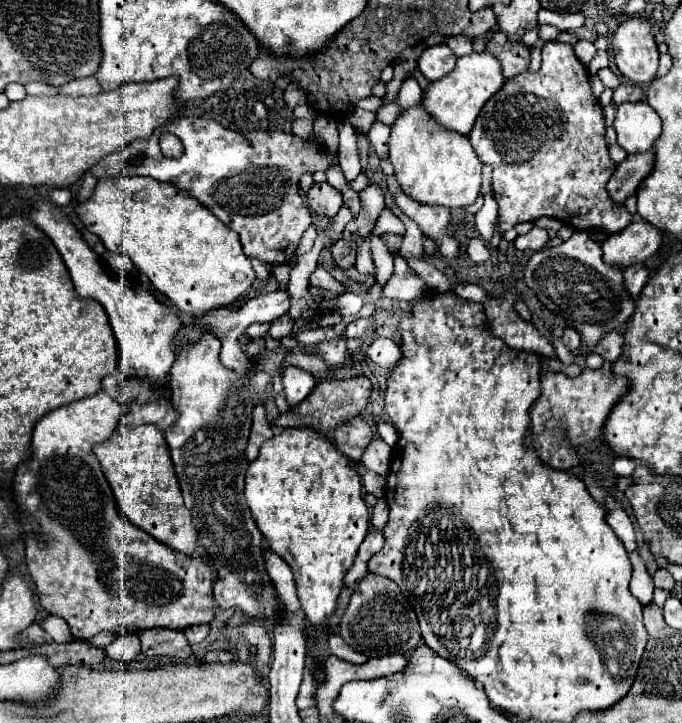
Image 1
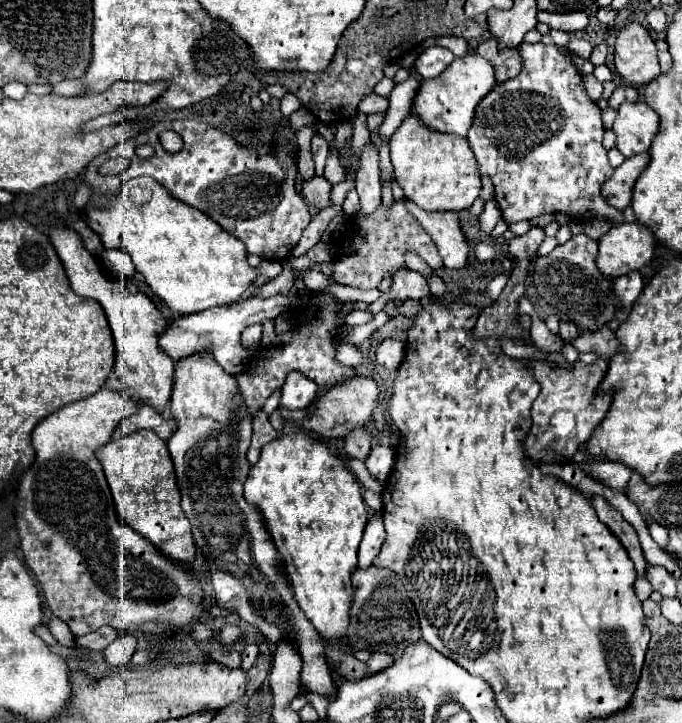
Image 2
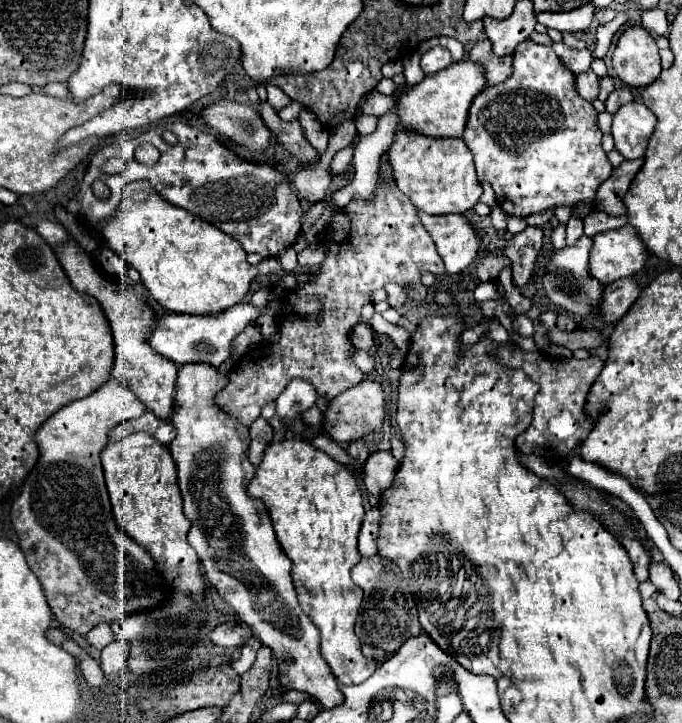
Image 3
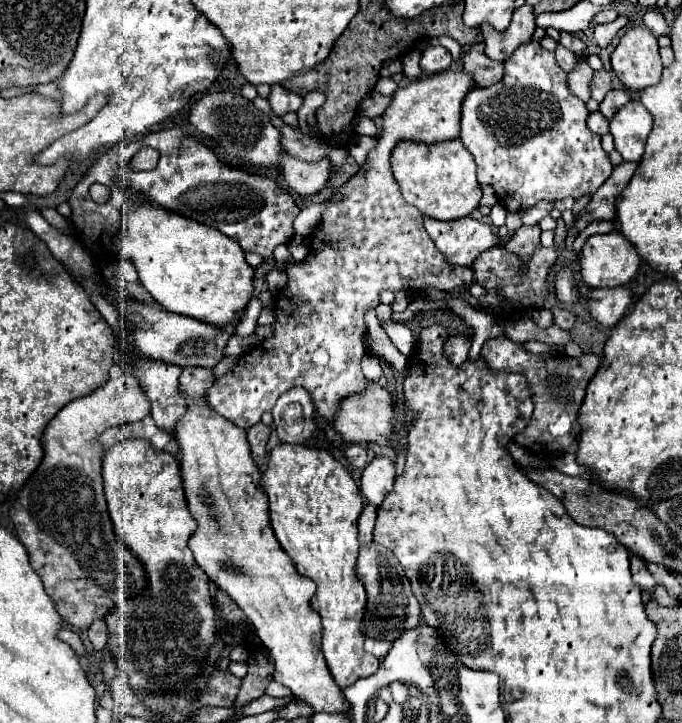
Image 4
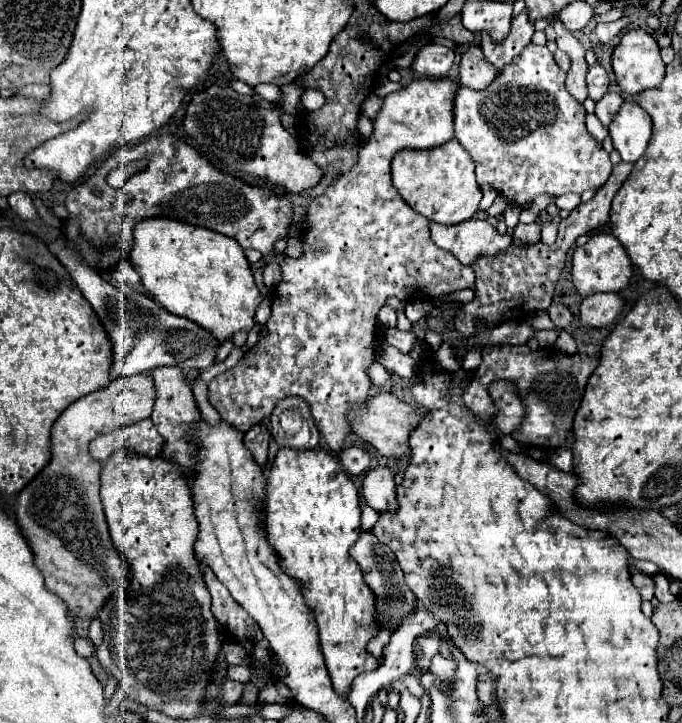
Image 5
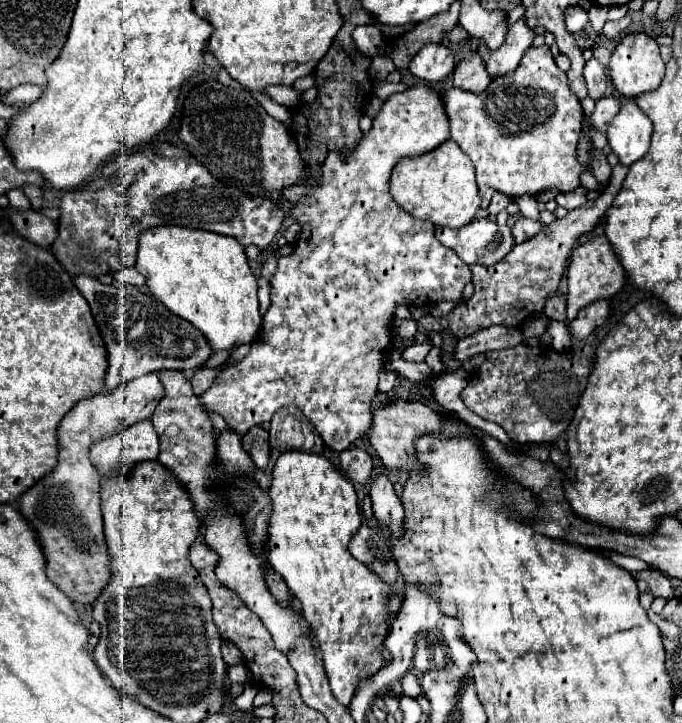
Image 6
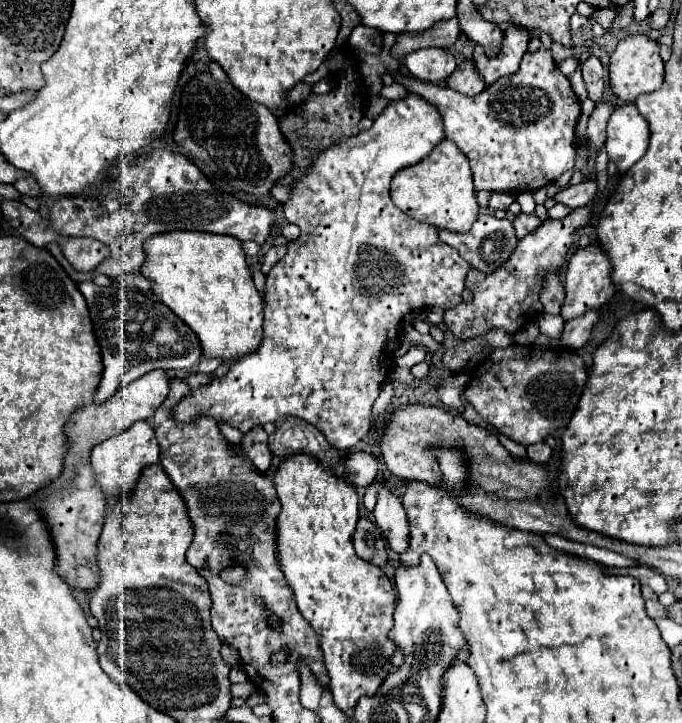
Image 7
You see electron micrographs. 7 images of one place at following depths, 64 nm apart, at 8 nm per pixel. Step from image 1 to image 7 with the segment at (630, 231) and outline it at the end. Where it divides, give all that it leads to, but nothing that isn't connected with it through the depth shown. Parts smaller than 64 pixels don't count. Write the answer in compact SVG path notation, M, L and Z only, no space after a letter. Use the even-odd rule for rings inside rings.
M590 244L586 248L578 248L572 254L572 258L566 266L564 288L566 288L566 302L562 306L564 320L572 320L592 308L600 308L614 296L616 286L612 284L612 278L610 278L610 260L608 260L608 254L602 252L600 244Z

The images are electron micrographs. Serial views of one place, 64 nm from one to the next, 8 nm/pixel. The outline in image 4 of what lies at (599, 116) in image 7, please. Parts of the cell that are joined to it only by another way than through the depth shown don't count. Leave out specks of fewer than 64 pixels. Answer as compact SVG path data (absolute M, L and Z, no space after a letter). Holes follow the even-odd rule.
M610 90L610 92L606 94L606 98L604 98L604 102L600 104L600 112L602 112L608 120L612 120L612 116L616 114L616 110L622 108L628 100L630 100L630 96L626 94L626 90Z

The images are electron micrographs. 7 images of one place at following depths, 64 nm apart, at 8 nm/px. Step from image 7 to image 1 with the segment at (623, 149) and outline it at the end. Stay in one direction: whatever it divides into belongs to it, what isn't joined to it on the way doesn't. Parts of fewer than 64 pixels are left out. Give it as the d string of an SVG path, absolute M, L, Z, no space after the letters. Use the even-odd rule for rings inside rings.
M626 102L616 106L614 130L618 134L618 144L628 154L636 154L654 146L662 132L662 122L648 102Z

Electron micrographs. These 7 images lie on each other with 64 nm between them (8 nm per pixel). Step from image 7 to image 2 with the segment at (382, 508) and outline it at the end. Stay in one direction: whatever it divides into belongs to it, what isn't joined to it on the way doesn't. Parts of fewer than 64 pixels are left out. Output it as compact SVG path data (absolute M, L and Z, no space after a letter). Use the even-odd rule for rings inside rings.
M374 446L366 458L366 468L368 472L378 478L380 482L386 482L394 466L394 448L390 446Z

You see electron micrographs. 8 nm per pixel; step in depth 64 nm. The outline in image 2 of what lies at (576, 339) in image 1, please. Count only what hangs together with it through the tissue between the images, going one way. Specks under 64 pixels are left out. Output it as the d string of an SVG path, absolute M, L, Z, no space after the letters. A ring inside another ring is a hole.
M560 322L560 338L566 342L566 344L572 344L578 336L578 328L576 324L572 322Z

